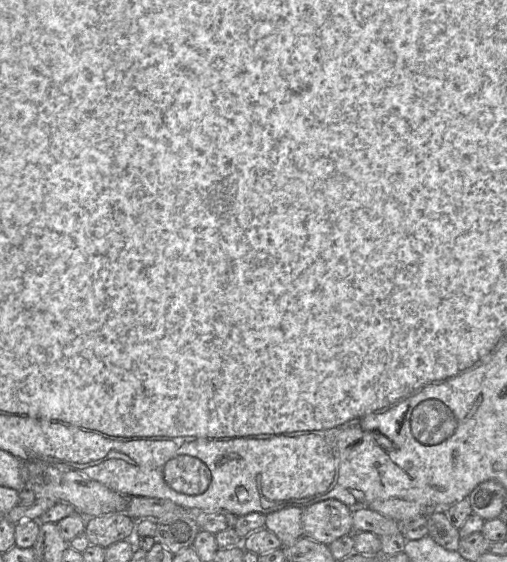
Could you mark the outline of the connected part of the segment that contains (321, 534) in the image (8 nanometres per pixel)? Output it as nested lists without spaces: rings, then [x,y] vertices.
[[[327,499],[303,509],[303,537],[329,545],[336,539],[351,535],[353,510],[336,499]]]

